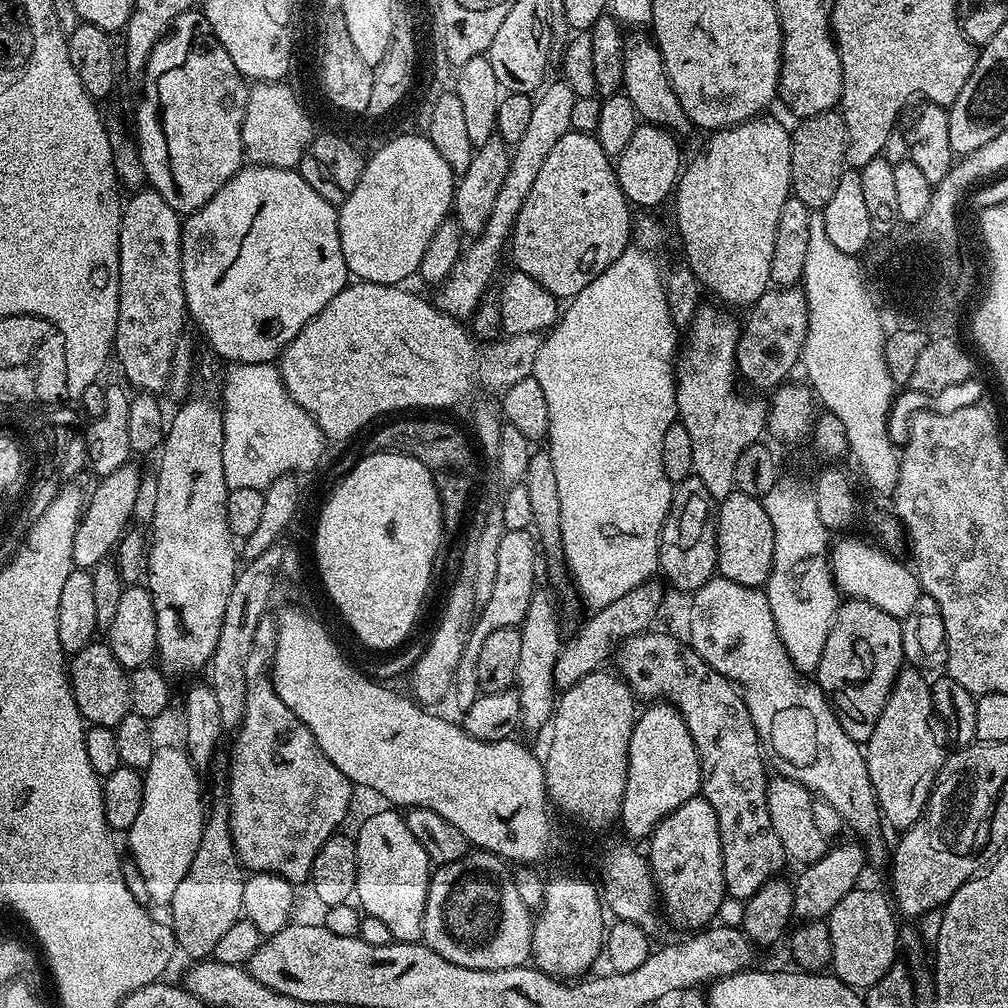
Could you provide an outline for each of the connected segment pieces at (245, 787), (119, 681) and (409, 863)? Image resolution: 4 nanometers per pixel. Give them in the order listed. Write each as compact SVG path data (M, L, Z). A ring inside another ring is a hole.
M265 618L258 622L250 658L246 658L246 714L242 718L236 741L230 747L228 769L229 824L237 858L249 873L273 872L286 878L294 886L307 885L312 875L318 850L337 831L348 816L352 804L352 781L322 754L314 734L278 698L272 685L272 655L276 645L276 621Z
M93 642L78 650L70 660L70 683L72 697L81 716L89 725L97 724L115 728L126 714L132 711L130 702L129 669L124 668L118 658L108 649L107 643Z
M388 810L392 812L376 812L364 825L360 828L360 833L355 833L354 839L356 842L356 857L358 858L358 874L356 875L356 890L354 893L355 899L358 901L359 907L365 913L379 920L387 926L392 935L393 941L402 944L417 943L424 935L424 907L426 906L426 898L428 897L428 882L432 879L434 871L433 865L430 863L426 850L422 850L422 842L418 842L418 838L414 838L414 834L410 834L410 826L407 819L399 811Z

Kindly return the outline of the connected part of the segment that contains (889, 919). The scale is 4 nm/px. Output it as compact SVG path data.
M864 887L853 888L826 917L832 943L831 971L842 983L857 990L874 987L878 978L882 978L882 974L898 960L898 923L893 905L887 895L884 897L882 893Z

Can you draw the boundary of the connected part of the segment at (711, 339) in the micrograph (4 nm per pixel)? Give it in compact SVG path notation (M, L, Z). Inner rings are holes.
M706 306L699 309L695 323L704 327L704 348L681 347L676 366L676 414L679 423L686 426L694 446L692 470L717 502L737 491L738 454L765 435L769 410L764 400L747 400L736 389L742 328L738 320L736 324L731 311L720 311L724 312L715 312Z

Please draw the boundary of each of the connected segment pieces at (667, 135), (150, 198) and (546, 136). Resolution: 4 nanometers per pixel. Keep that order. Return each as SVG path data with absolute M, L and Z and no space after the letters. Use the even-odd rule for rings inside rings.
M641 123L634 130L634 138L626 145L626 150L615 161L616 177L622 186L629 205L640 208L652 208L673 195L682 171L680 148L676 145L677 137L669 129L659 124Z
M136 190L129 196L132 197L127 197L120 213L120 289L114 360L120 363L133 389L160 394L172 379L172 363L188 316L181 256L182 216L157 192Z
M556 78L553 84L545 83L542 91L535 97L530 110L530 123L520 141L511 149L512 161L506 170L506 180L502 182L502 190L498 192L498 199L494 202L494 210L490 210L486 226L473 239L476 241L461 251L454 270L450 270L448 277L442 281L439 289L441 292L434 296L434 303L441 312L457 318L471 318L485 299L484 291L487 290L500 259L503 256L505 259L506 249L512 238L512 228L516 225L516 215L526 202L526 194L530 194L530 186L534 186L534 178L538 178L538 170L542 170L542 162L546 162L546 157L550 150L554 150L558 138L572 131L570 110L576 97L574 90L562 78Z

